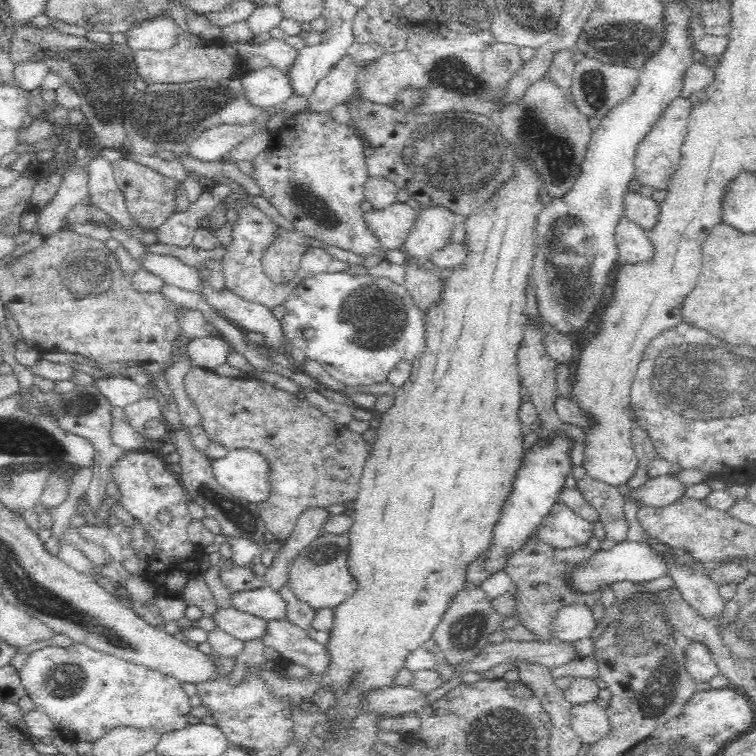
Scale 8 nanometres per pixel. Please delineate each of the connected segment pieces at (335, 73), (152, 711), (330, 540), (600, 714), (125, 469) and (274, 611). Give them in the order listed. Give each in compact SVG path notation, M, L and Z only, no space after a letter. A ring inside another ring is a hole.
M342 57L338 64L312 88L307 97L307 109L317 109L318 112L330 110L344 103L354 92L356 65L352 57Z
M72 643L68 648L56 648L52 644L40 648L28 655L19 669L19 675L34 708L45 712L54 723L57 733L72 743L93 743L120 725L156 728L162 734L190 726L188 718L192 714L191 696L186 694L181 682L148 667L92 649L83 643Z
M350 532L322 533L294 556L289 568L289 582L294 594L312 608L335 608L348 600L358 588L358 581L349 569Z
M594 701L573 705L570 709L570 724L584 743L594 744L608 732L608 717L603 707Z
M144 450L127 452L122 458L116 460L109 469L122 494L123 507L134 519L138 518L140 520L145 534L152 536L154 542L156 542L153 554L147 560L146 574L143 575L144 579L154 587L152 598L150 600L138 600L122 585L115 588L114 594L118 599L128 600L133 611L148 624L155 627L162 626L166 619L156 602L156 597L158 595L162 597L174 595L182 599L184 605L188 608L192 604L190 602L186 603L186 600L182 598L184 590L186 590L186 584L196 575L201 574L198 564L204 557L203 550L188 539L187 533L188 528L192 526L192 515L188 511L188 501L190 499L181 484L180 477L168 468L160 455L154 456L145 453ZM160 514L170 516L170 520L165 524L160 522L160 518L158 518Z
M266 584L251 591L233 593L232 606L267 621L288 621L287 602L277 590Z

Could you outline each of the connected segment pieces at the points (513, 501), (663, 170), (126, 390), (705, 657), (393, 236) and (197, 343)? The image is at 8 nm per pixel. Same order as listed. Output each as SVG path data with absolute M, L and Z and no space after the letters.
M560 423L560 426L552 429L546 437L538 439L536 444L525 450L520 468L514 476L511 492L494 522L490 546L480 556L470 560L464 568L465 582L472 587L476 587L478 583L489 579L497 572L504 571L509 560L530 542L545 516L561 502L562 492L566 490L564 480L572 474L574 466L570 459L574 438L562 430L562 424L566 423Z
M689 96L675 98L666 107L658 122L654 123L650 132L647 132L644 140L638 144L632 161L634 178L638 180L640 185L652 186L654 190L667 190L669 188L673 174L678 172L682 162L682 145L688 134L692 103L693 100Z
M130 377L100 379L94 385L97 385L98 389L110 399L110 402L114 403L114 407L123 408L134 402L148 400L149 402L154 402L158 406L160 414L162 414L166 410L166 406L175 401L173 394L166 396L162 390L152 384L140 386L140 384L132 381Z
M691 642L683 651L684 660L682 666L686 669L686 675L695 682L708 682L719 674L718 667L710 655L706 646Z
M397 200L384 208L372 208L368 212L362 212L362 222L366 223L366 230L374 237L374 242L378 243L384 250L400 249L405 242L406 235L412 224L414 224L415 212L412 202L402 202Z
M212 332L208 336L194 339L189 346L193 367L215 371L227 364L230 354L234 353L229 341Z

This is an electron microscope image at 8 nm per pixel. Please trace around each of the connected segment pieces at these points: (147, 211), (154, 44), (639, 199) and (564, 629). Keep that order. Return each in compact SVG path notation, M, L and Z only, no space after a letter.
M121 157L111 164L118 188L125 198L130 218L140 228L154 230L160 228L174 213L176 213L176 196L184 192L180 180L168 177L164 173L137 164Z
M168 11L133 25L126 33L126 45L136 49L158 50L171 46L179 27Z
M627 191L622 202L622 216L636 223L647 232L657 226L661 205L652 197L645 197L637 191Z
M583 599L562 607L553 626L556 638L564 642L575 643L589 638L596 628L593 607L587 606Z

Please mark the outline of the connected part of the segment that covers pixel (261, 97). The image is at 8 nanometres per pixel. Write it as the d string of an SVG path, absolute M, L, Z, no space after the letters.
M272 64L262 66L241 79L249 99L264 108L280 106L295 91L289 71Z

